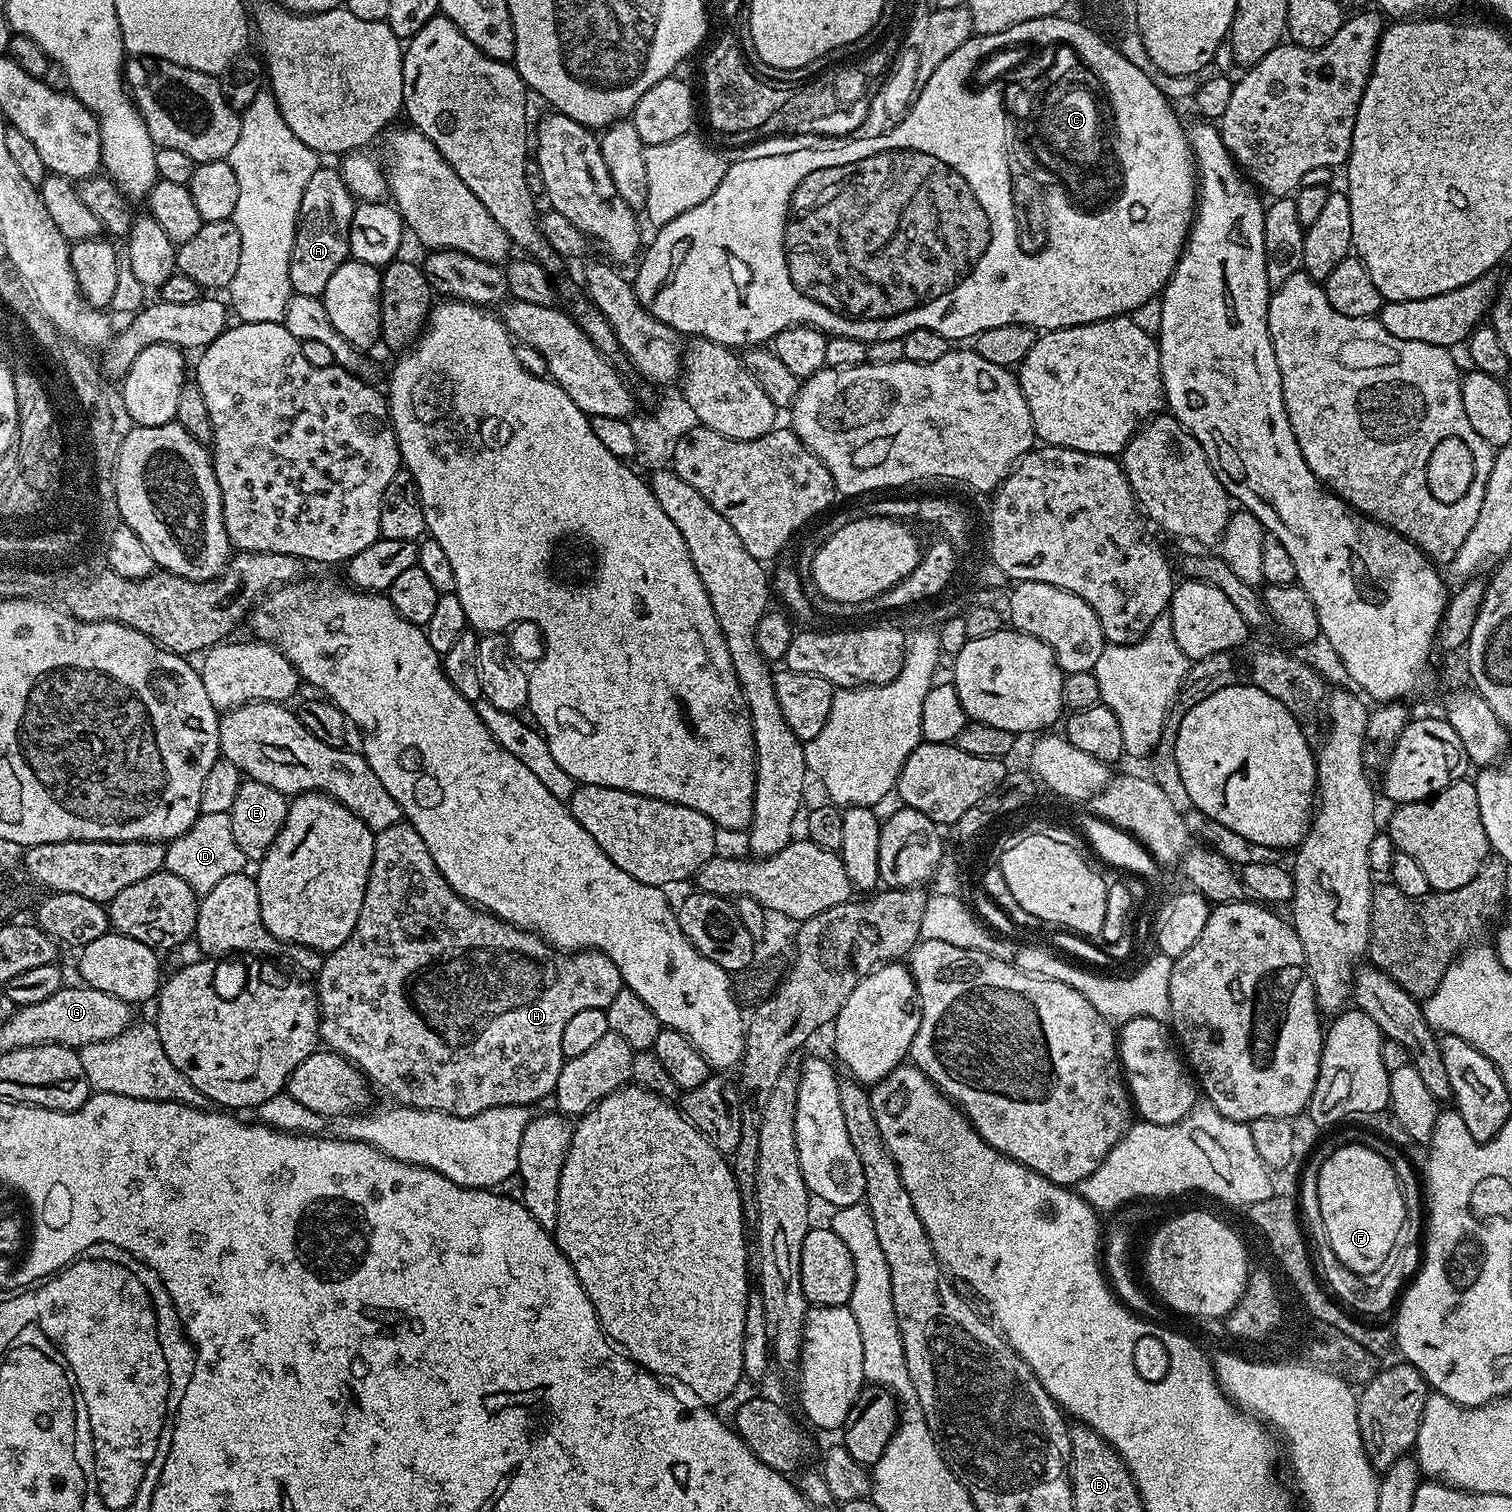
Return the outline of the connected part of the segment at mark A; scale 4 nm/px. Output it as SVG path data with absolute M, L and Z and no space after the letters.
M320 167L314 174L314 178L310 178L310 182L306 182L306 191L302 194L302 206L298 210L296 219L294 250L290 254L290 286L293 293L323 297L326 282L330 282L334 270L338 270L338 266L342 266L344 261L349 259L350 218L354 218L357 203L356 197L346 186L342 174L335 167Z

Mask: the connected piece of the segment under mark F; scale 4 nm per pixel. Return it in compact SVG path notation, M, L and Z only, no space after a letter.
M1356 1143L1334 1150L1334 1154L1322 1162L1318 1172L1318 1203L1328 1244L1337 1258L1357 1277L1368 1278L1371 1272L1379 1273L1387 1255L1397 1243L1403 1220L1407 1218L1404 1195L1392 1164L1381 1153Z

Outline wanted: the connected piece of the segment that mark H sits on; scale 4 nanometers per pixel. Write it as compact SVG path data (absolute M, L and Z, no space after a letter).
M401 822L386 826L386 830L376 833L362 914L358 914L358 922L350 938L324 956L324 965L315 977L314 987L320 1000L320 1039L323 1047L345 1056L375 1091L377 1088L382 1095L389 1096L392 1099L389 1101L396 1106L445 1112L451 1116L473 1116L498 1106L536 1106L539 1100L547 1096L549 1099L555 1093L558 1074L562 1074L566 1059L562 1050L562 1030L566 1030L566 1022L570 1022L570 1018L574 1018L574 1014L579 1014L581 1010L608 1009L610 1002L614 1002L615 996L624 987L624 979L620 976L618 966L614 966L606 954L595 950L571 954L557 950L535 932L524 932L464 901L448 885L446 878L442 878L438 866L434 866L430 850L426 850L426 842L422 842L418 830L414 830L407 822Z

